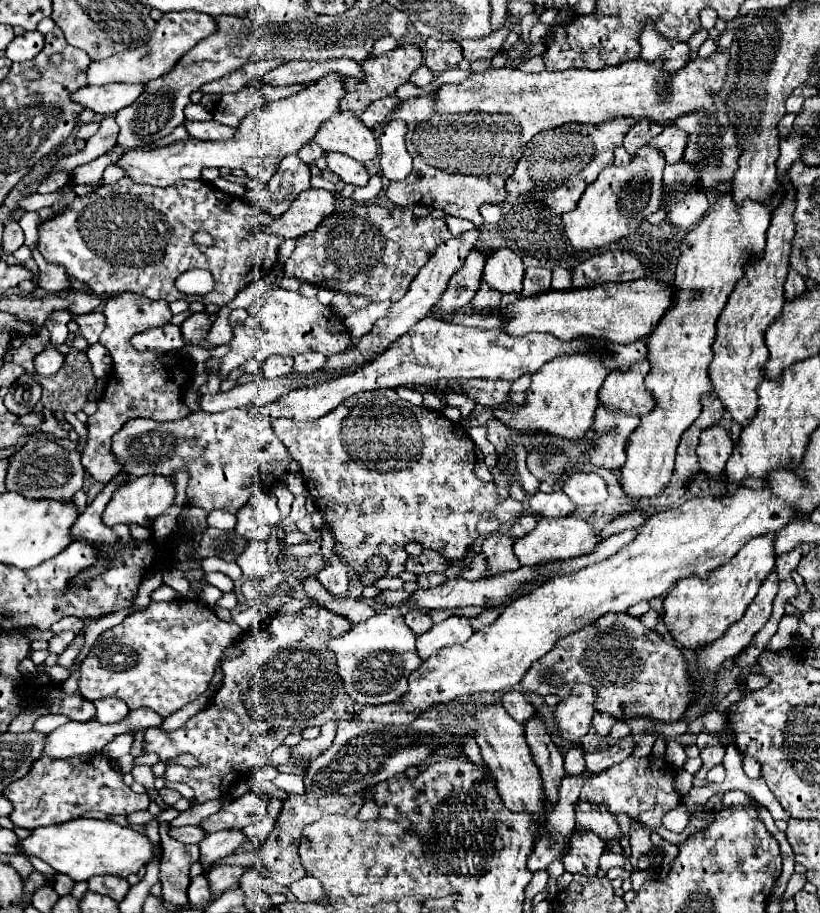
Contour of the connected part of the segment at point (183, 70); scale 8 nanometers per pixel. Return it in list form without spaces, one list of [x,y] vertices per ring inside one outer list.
[[[379,5],[369,9],[367,13],[359,13],[357,7],[351,7],[349,11],[345,11],[343,15],[321,15],[315,23],[287,23],[287,25],[267,25],[267,27],[251,27],[251,21],[247,17],[217,17],[217,33],[213,33],[211,37],[199,41],[187,55],[181,57],[181,61],[175,65],[175,69],[155,81],[147,83],[145,93],[129,107],[117,111],[115,119],[121,127],[119,133],[119,141],[117,145],[127,147],[127,149],[135,149],[143,143],[151,143],[155,139],[161,139],[165,135],[169,135],[177,125],[181,125],[185,121],[183,109],[189,103],[189,95],[193,91],[197,91],[201,85],[215,81],[219,77],[225,77],[227,73],[231,73],[233,69],[239,69],[239,65],[257,61],[257,59],[281,59],[281,61],[327,61],[327,59],[337,59],[337,57],[349,57],[357,63],[365,61],[373,49],[373,43],[383,37],[383,35],[393,35],[395,39],[401,39],[407,35],[407,25],[409,25],[409,17],[403,11],[397,11],[391,5]]]

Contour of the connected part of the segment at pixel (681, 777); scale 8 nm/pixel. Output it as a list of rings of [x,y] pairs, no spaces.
[[[685,769],[677,771],[677,773],[675,773],[675,791],[677,791],[679,795],[687,795],[691,787],[693,787],[693,775],[685,773]]]

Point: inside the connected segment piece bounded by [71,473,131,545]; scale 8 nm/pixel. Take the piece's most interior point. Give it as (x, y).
(89, 526)

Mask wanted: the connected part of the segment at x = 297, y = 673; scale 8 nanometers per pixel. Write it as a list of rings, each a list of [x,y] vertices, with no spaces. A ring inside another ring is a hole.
[[[313,605],[289,615],[275,615],[263,629],[245,633],[245,655],[223,663],[225,679],[209,707],[175,731],[161,727],[147,729],[145,751],[157,753],[167,763],[167,781],[187,783],[195,791],[197,803],[205,803],[219,799],[229,781],[249,777],[251,771],[268,764],[273,749],[287,735],[301,733],[305,727],[325,725],[332,719],[350,720],[355,703],[341,686],[335,671],[335,655],[325,649],[327,637],[339,637],[349,627],[347,619]],[[181,753],[191,753],[199,765],[187,769],[169,763]]]

